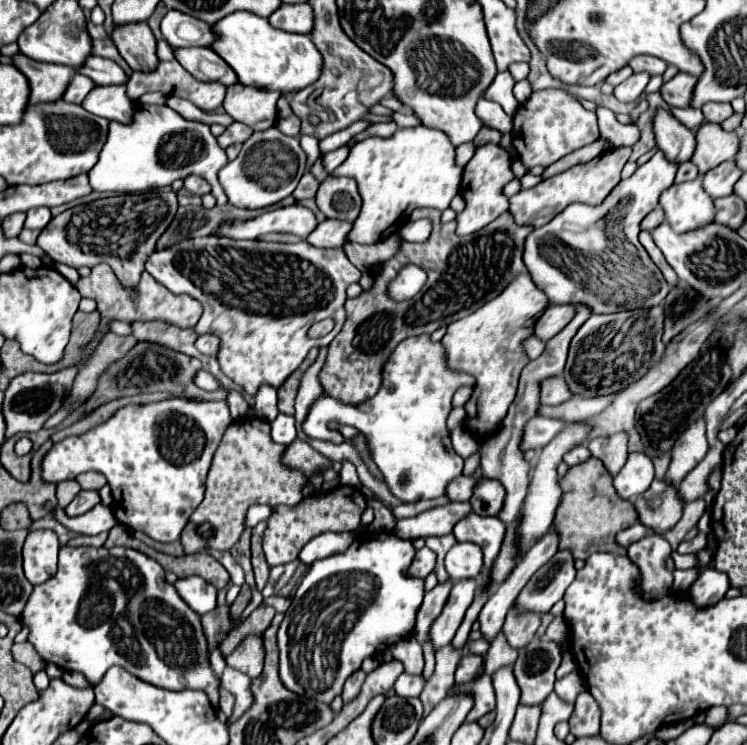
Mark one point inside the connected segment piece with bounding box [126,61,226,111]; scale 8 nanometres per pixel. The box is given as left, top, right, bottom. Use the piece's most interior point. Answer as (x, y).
(170, 78)

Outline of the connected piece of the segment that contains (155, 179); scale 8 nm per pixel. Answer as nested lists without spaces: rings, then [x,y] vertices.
[[[134,101],[134,123],[124,125],[124,123],[114,123],[110,121],[110,131],[108,139],[100,151],[98,163],[88,171],[90,187],[94,191],[112,191],[112,193],[138,193],[138,191],[150,191],[158,189],[164,185],[170,185],[176,179],[184,179],[184,175],[196,173],[196,175],[206,175],[208,183],[212,185],[212,195],[216,197],[218,205],[226,205],[228,199],[218,183],[218,171],[228,163],[226,151],[218,147],[216,137],[210,133],[210,127],[204,123],[196,121],[186,121],[180,117],[176,111],[164,105],[144,105]]]

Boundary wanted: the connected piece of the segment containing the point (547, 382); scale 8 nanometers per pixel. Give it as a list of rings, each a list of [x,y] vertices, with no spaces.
[[[562,375],[544,379],[540,383],[540,403],[542,405],[560,405],[570,397],[572,397],[572,393]]]

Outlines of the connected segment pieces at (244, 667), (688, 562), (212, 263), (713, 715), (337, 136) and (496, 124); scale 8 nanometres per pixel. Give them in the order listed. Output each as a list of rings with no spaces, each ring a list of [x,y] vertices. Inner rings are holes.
[[[248,635],[238,647],[236,651],[232,651],[226,657],[226,663],[242,673],[246,673],[248,677],[258,677],[262,673],[264,667],[264,645],[260,635]]]
[[[672,551],[672,561],[676,569],[692,569],[696,567],[696,555],[680,555],[678,551]]]
[[[198,237],[176,243],[164,251],[154,251],[146,261],[146,271],[172,293],[186,293],[198,299],[204,307],[196,333],[214,333],[222,339],[218,361],[222,371],[238,383],[246,393],[256,395],[262,383],[280,387],[286,377],[304,361],[312,347],[326,347],[344,325],[344,301],[346,287],[360,281],[360,269],[356,269],[346,253],[336,249],[318,249],[306,241],[298,243],[266,243],[266,241],[234,241],[226,237]],[[332,317],[336,321],[334,331],[322,339],[308,339],[308,329]]]
[[[710,707],[708,711],[706,711],[706,719],[704,719],[704,723],[706,725],[722,725],[724,723],[724,719],[726,719],[726,707]]]
[[[358,121],[358,123],[352,123],[350,127],[346,127],[346,129],[340,129],[340,131],[332,133],[332,135],[328,135],[326,139],[320,141],[320,151],[322,151],[322,153],[328,153],[328,151],[332,151],[332,149],[338,149],[338,147],[346,145],[356,133],[360,133],[360,131],[366,129],[368,125],[370,125],[370,123],[366,123],[366,121]]]
[[[480,99],[476,105],[476,115],[486,123],[486,127],[490,129],[498,129],[498,131],[510,131],[512,129],[512,117],[508,117],[504,113],[504,109],[488,99]]]

